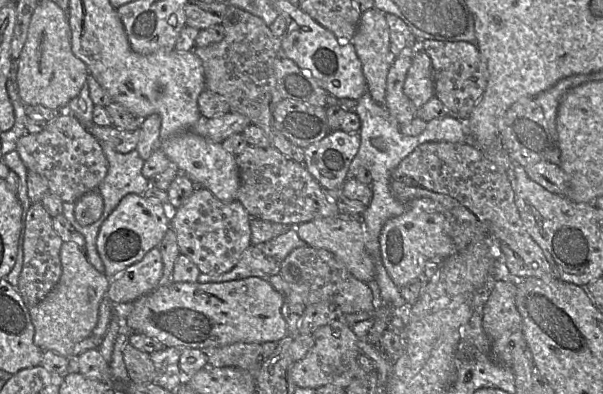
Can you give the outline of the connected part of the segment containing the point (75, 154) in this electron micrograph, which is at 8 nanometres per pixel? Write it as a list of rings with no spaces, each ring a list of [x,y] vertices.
[[[64,111],[39,133],[27,133],[17,143],[17,152],[28,168],[46,179],[49,191],[60,197],[63,202],[75,203],[83,195],[96,190],[108,172],[108,160],[99,141],[72,114]]]

